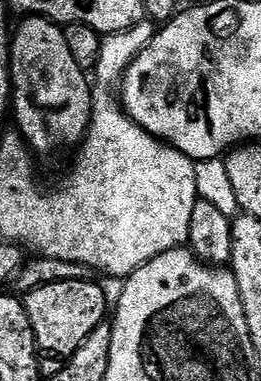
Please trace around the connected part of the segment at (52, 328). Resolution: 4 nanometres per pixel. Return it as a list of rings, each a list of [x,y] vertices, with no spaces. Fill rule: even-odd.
[[[55,281],[52,285],[43,285],[40,289],[32,291],[25,297],[25,308],[27,318],[31,324],[31,334],[35,337],[36,346],[47,353],[56,353],[62,359],[70,358],[72,353],[82,347],[87,341],[87,336],[104,322],[109,313],[109,301],[103,294],[103,289],[99,285],[94,285],[91,281]]]

